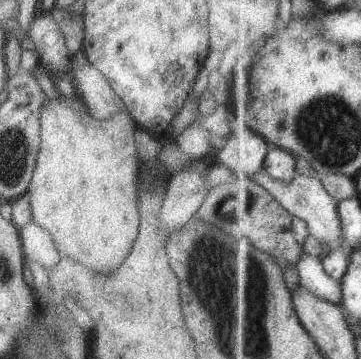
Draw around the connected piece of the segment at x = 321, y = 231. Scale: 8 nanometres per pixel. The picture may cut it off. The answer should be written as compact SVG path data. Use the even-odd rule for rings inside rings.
M257 173L255 177L251 177L255 183L259 183L274 194L275 199L295 217L304 219L307 222L311 236L323 245L329 245L335 249L341 243L341 217L339 217L338 205L339 202L323 187L321 181L322 175L319 173L314 175L305 175L305 173L294 173L293 181L285 183L279 179L273 179L267 173Z

